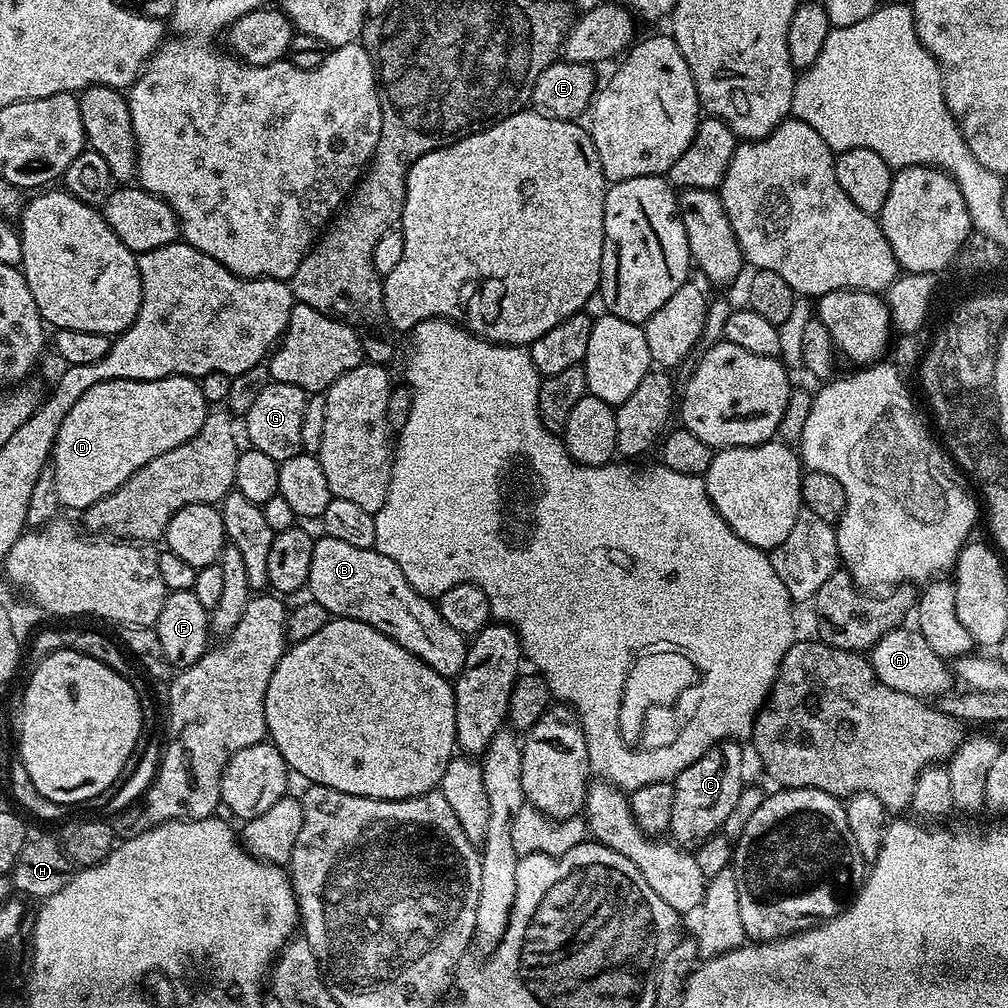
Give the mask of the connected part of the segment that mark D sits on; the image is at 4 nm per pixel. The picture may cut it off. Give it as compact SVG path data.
M167 376L161 380L103 380L90 386L90 390L70 406L70 412L62 418L56 439L52 441L50 467L61 505L77 510L94 506L94 502L118 490L118 486L122 486L130 474L146 466L146 462L194 438L194 434L202 430L202 422L209 411L199 383L190 376Z

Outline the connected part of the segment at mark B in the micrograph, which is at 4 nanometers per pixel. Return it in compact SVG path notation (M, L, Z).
M321 535L314 546L314 558L310 558L306 588L307 591L312 591L311 599L325 607L329 617L357 620L374 626L374 630L386 634L386 638L398 642L398 646L410 650L410 654L414 654L436 673L449 680L455 678L464 668L468 652L465 637L444 621L437 605L425 593L416 592L414 586L410 586L406 574L402 574L402 570L398 570L398 566L390 562L386 554L376 551L375 548L349 546L346 542L338 542L338 538Z

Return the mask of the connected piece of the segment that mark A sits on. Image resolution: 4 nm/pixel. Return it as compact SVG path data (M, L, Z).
M901 626L894 629L871 648L870 659L874 674L878 674L878 678L890 686L890 690L902 690L911 696L939 698L945 692L953 691L954 677L945 657L934 654L920 631L909 628Z

